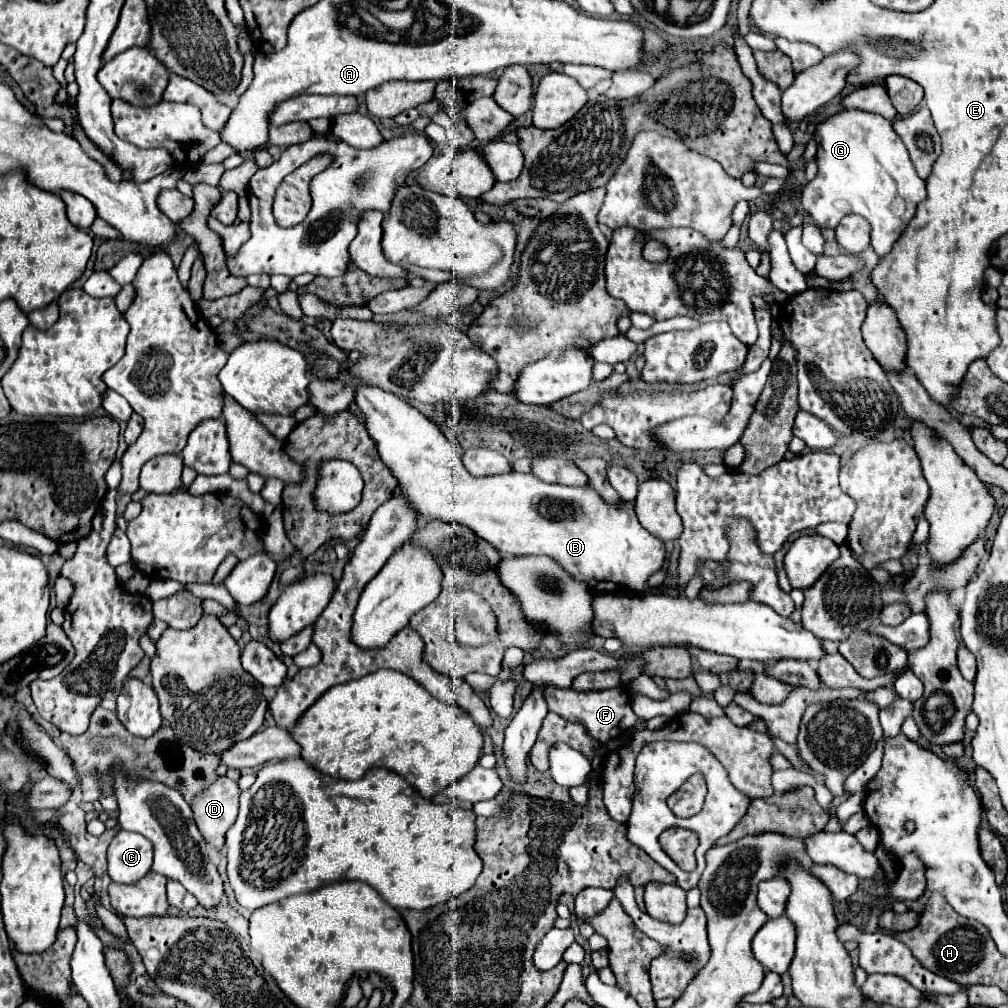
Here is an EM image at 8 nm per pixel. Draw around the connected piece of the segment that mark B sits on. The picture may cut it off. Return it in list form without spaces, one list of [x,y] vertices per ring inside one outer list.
[[[358,382],[354,402],[366,418],[366,430],[370,438],[376,442],[382,462],[390,468],[392,476],[396,476],[398,486],[404,492],[404,498],[408,500],[408,506],[412,506],[412,510],[420,520],[442,520],[442,522],[462,524],[482,540],[490,542],[500,554],[552,556],[574,578],[580,578],[584,582],[608,580],[614,584],[622,584],[634,592],[646,592],[646,594],[654,592],[652,588],[646,586],[646,580],[650,574],[662,568],[666,548],[664,542],[660,542],[648,530],[642,528],[634,508],[628,502],[620,502],[618,506],[608,506],[590,486],[570,488],[570,486],[546,484],[532,474],[520,474],[516,470],[482,478],[470,476],[464,470],[462,458],[458,456],[456,448],[448,442],[446,434],[398,394],[392,394],[388,390],[382,390],[366,382]]]

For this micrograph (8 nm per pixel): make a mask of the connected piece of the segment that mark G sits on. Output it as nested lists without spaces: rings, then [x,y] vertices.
[[[842,110],[832,116],[826,116],[822,122],[816,124],[814,140],[818,144],[816,162],[818,162],[818,174],[812,182],[806,184],[802,190],[800,202],[804,212],[820,226],[820,228],[836,228],[838,222],[846,214],[860,214],[864,216],[872,226],[872,248],[878,256],[886,256],[892,248],[892,244],[898,240],[902,230],[908,226],[916,212],[916,204],[926,198],[924,180],[916,174],[906,146],[900,140],[900,136],[894,132],[892,122],[886,120],[880,114],[864,112],[864,110]]]

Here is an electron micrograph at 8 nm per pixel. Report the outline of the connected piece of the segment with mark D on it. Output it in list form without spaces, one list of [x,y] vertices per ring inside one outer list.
[[[220,776],[190,802],[194,810],[194,822],[204,842],[216,850],[222,850],[224,834],[236,820],[240,794],[242,790],[234,780],[230,780],[228,776]]]

